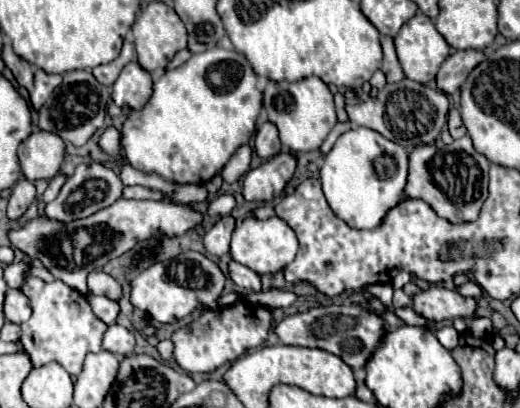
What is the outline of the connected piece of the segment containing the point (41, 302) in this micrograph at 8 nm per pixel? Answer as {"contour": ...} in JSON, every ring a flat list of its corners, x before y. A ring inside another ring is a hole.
{"contour":[[27,277,21,289,31,301,31,319,21,323,21,337,17,345,31,359,33,367,41,367,49,361,57,361,63,365,71,377,77,377,83,367,83,359,87,353,101,351,101,339,107,331,107,325,93,315,87,297,59,279,47,283,39,277]]}

